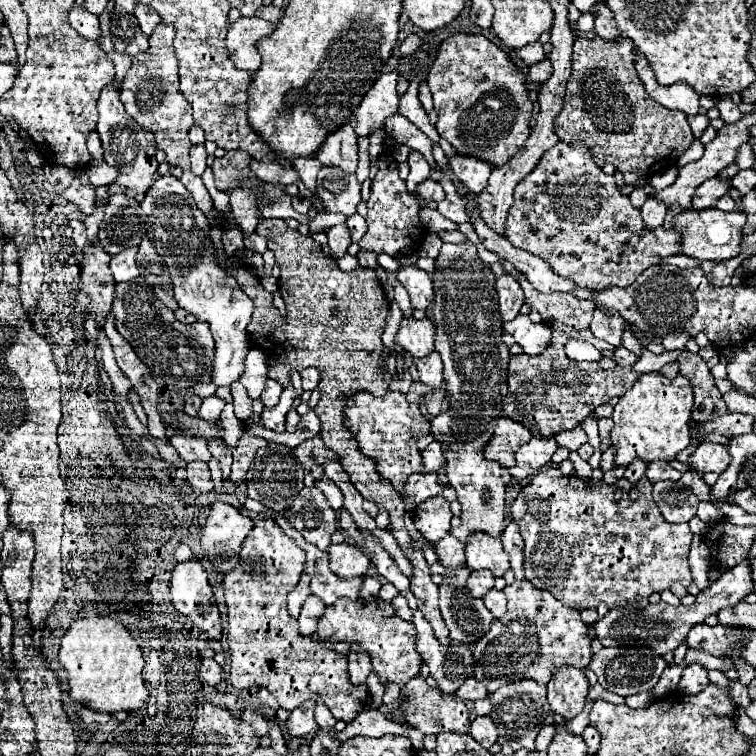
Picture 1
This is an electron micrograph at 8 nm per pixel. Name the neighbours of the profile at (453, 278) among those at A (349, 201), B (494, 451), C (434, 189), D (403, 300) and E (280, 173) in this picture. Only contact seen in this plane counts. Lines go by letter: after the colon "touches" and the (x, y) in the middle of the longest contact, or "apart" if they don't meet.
A: apart
B: touches (488, 442)
C: apart
D: apart
E: apart

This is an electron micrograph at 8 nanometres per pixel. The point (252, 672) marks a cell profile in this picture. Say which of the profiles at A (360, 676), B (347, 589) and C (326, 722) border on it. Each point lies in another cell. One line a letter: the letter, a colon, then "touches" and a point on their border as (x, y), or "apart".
A: touches (349, 674)
B: touches (291, 538)
C: touches (329, 710)

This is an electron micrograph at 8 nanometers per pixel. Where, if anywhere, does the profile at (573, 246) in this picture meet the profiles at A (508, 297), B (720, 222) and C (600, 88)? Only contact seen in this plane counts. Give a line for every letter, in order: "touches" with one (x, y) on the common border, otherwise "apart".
A: apart
B: touches (680, 238)
C: touches (587, 146)

